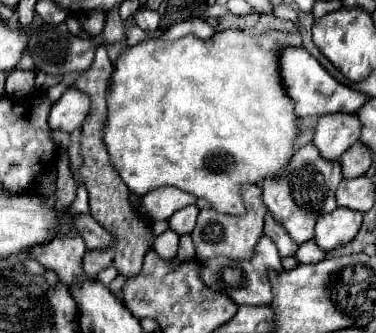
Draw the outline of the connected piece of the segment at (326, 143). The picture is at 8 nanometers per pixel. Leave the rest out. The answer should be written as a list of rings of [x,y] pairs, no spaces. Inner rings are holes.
[[[354,114],[320,116],[316,124],[314,144],[328,160],[338,160],[360,138],[360,120]]]

